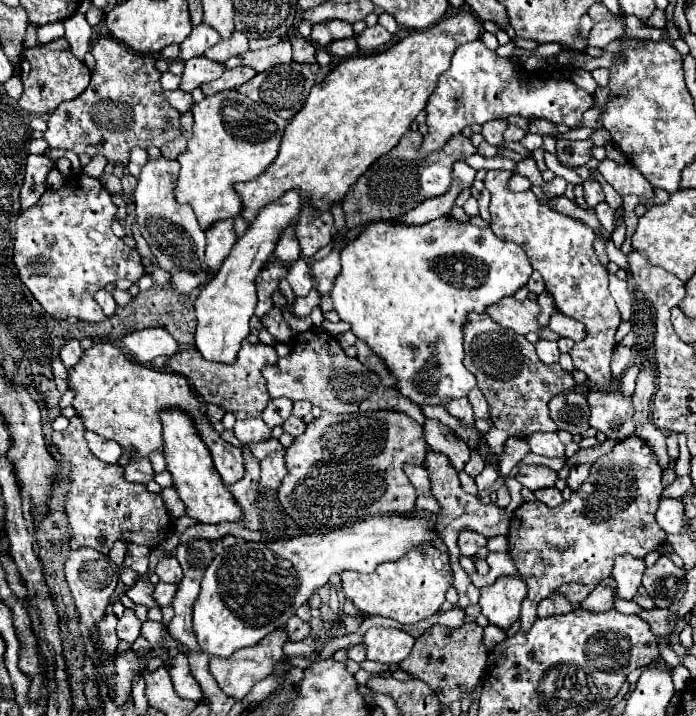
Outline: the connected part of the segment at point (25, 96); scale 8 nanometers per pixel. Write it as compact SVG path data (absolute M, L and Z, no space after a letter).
M58 38L50 44L26 48L20 58L20 78L24 84L24 92L18 98L18 104L22 110L30 114L50 114L54 112L62 102L74 100L80 96L90 82L90 70L84 62L80 62L72 52L66 38Z

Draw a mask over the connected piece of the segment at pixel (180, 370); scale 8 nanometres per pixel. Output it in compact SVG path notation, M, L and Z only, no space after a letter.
M244 340L236 364L218 364L218 362L208 362L200 356L200 352L196 348L188 348L182 350L178 354L174 354L168 360L168 370L174 374L182 374L184 378L188 378L188 382L194 386L194 390L206 400L206 402L216 402L220 408L224 410L232 410L238 418L258 418L264 408L270 402L264 378L260 374L260 370L268 364L274 364L278 360L278 354L272 346L266 344L250 344L248 340Z

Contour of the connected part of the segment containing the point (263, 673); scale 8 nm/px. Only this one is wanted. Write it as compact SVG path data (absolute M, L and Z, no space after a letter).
M278 628L278 630L274 630L272 634L268 634L264 640L260 640L258 644L236 650L230 658L212 656L212 658L210 658L210 674L216 678L218 686L224 690L224 694L240 700L240 698L244 698L244 696L250 692L250 688L252 688L258 680L262 680L262 678L266 678L268 674L272 674L276 662L278 662L280 658L284 658L284 654L282 654L282 644L284 644L286 640L288 640L286 630L284 630L284 628Z

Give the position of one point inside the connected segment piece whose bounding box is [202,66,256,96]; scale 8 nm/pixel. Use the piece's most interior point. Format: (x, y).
(232, 79)

